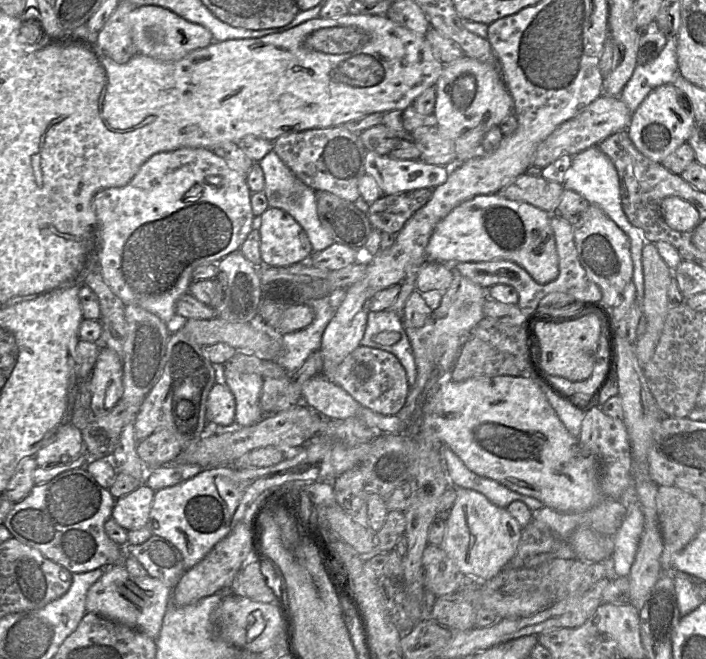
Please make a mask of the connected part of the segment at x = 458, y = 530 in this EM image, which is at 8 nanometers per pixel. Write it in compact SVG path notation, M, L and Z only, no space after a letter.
M455 487L457 498L446 521L441 548L466 576L486 581L498 575L513 558L522 535L518 521L507 508L493 504L484 494Z

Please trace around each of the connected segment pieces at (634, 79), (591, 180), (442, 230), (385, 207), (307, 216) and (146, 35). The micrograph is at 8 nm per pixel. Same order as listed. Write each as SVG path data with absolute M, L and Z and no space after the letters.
M670 37L656 59L637 65L619 97L632 113L657 87L673 84L680 75L677 57L677 37Z
M592 146L572 157L569 169L562 182L564 189L573 190L583 196L590 204L599 206L629 237L633 263L633 278L636 292L644 292L642 252L646 243L641 231L630 223L621 203L619 177L615 165L598 146Z
M501 193L475 196L454 208L435 227L426 247L426 262L509 260L523 267L539 284L547 284L559 275L559 257L551 228L551 216L547 211L526 202L510 200Z
M422 188L382 195L369 205L367 216L372 228L397 234L409 218L431 199L433 189Z
M274 150L257 162L264 173L264 193L269 207L280 208L288 212L305 230L312 245L313 252L320 252L334 243L331 234L322 225L318 212L316 192L301 181L281 160Z
M156 5L136 7L130 14L132 38L137 53L162 62L174 62L214 42L204 26L189 22L169 9Z

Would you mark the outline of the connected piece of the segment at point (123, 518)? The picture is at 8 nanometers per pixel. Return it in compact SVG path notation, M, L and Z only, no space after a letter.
M140 484L132 492L116 499L110 518L127 531L146 527L154 494L149 486Z

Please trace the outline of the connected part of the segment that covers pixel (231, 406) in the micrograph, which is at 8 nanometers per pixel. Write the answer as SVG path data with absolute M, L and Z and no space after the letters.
M217 381L210 390L207 407L207 423L222 427L233 427L236 401L233 393L223 381Z

